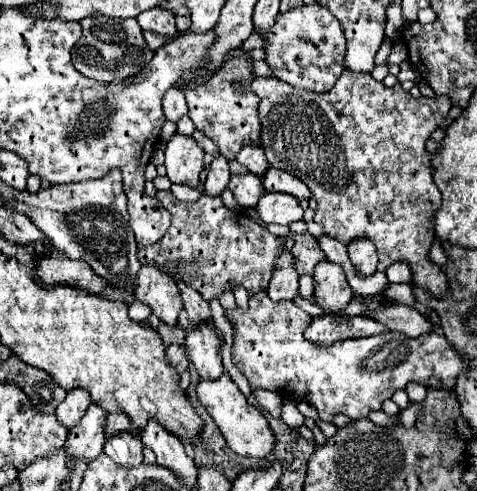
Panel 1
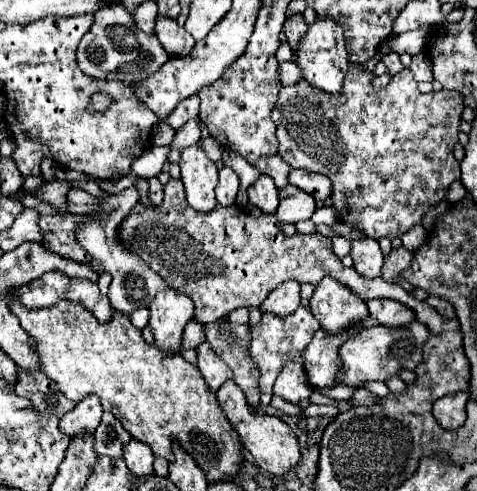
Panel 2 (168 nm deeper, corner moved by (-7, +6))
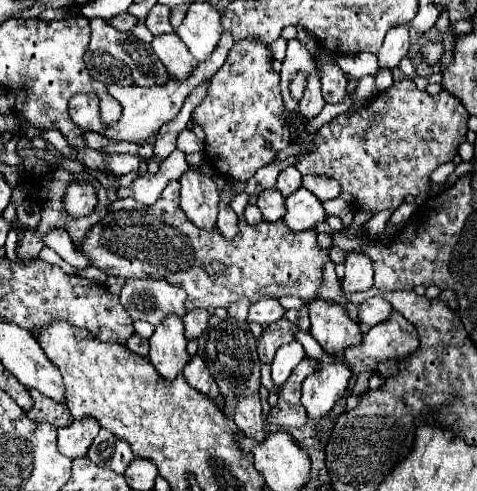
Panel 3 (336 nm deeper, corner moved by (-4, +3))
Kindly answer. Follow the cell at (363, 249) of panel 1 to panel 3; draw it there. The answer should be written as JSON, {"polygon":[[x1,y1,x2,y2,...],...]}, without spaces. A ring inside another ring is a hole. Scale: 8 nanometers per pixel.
{"polygon":[[349,251,345,255,345,277,343,277,343,289,347,293,353,291,367,291,373,287,373,267,369,257,361,251]]}

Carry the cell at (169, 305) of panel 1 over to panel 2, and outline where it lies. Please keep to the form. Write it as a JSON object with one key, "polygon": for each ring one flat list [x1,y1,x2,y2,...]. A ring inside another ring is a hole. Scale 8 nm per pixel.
{"polygon":[[166,290,158,294,150,306,150,328,154,334,154,344,162,354,180,354,184,326,194,318,192,300,176,290]]}

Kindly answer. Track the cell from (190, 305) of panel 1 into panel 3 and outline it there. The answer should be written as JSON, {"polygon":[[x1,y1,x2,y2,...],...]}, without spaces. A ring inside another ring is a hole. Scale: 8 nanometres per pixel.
{"polygon":[[217,315,209,319,209,327,205,329,203,337,199,339,199,355,211,369,211,373,217,379,217,385,225,397,223,413,225,417,231,417,235,425,253,441,263,441,265,429,263,429,263,413,261,413,261,401,259,401,259,377,261,377,261,363,257,359,257,341,247,325,247,321,237,321,233,317,219,319]]}

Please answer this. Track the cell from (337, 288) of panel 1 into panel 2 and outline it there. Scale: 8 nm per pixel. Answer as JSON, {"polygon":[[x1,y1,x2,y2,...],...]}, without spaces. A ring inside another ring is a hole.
{"polygon":[[324,278,310,298,310,310,328,334,342,334,354,324,368,318,364,300,344,290,334,278]]}

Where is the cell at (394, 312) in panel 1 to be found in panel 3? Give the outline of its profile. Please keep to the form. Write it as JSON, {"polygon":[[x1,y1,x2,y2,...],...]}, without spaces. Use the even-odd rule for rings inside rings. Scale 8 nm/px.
{"polygon":[[373,297,359,305,359,321,369,327,379,325,381,321,387,321,387,317,391,313,393,313,393,307,389,305,389,301,385,301,381,297]]}

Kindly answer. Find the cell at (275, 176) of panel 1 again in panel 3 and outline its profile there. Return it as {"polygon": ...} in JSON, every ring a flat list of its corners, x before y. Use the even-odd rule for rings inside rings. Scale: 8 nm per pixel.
{"polygon":[[303,175,303,187,307,191,311,191,319,201,335,199,341,195,339,183,325,177,325,175]]}

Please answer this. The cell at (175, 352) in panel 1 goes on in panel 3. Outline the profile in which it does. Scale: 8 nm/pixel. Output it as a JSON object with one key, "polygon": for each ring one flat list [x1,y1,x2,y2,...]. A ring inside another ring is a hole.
{"polygon":[[203,309,191,311,183,317,185,323,185,337,187,341,195,341,201,337,201,333,207,329,207,321,209,321,209,313]]}

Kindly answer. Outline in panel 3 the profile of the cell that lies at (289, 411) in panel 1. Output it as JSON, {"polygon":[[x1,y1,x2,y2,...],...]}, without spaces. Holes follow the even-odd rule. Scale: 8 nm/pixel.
{"polygon":[[293,341,289,345,283,345,277,349,275,353,275,361,273,361,273,381,275,385,283,385,291,371,305,359,305,351,303,351,303,345,299,341]]}

